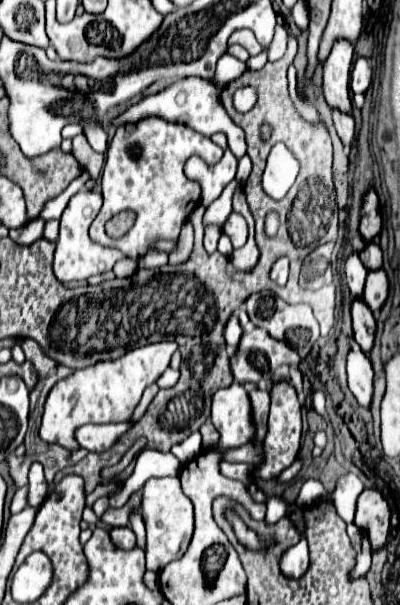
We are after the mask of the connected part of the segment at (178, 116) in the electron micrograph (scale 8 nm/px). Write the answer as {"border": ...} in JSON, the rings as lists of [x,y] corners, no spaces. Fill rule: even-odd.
{"border":[[[185,77],[185,79],[179,79],[175,83],[169,83],[163,91],[159,91],[155,95],[149,95],[149,97],[141,99],[137,105],[129,107],[113,123],[115,125],[137,123],[139,119],[149,117],[149,115],[157,115],[157,117],[163,117],[163,119],[173,121],[173,123],[183,123],[183,125],[191,127],[193,131],[197,131],[197,133],[201,133],[205,137],[211,137],[213,133],[223,131],[223,133],[227,133],[228,143],[231,145],[229,149],[233,151],[233,155],[237,159],[241,159],[247,153],[245,133],[231,121],[231,117],[227,115],[227,111],[223,109],[221,101],[219,101],[219,89],[209,79],[203,79],[203,77]],[[213,93],[215,93],[215,99],[213,99]]]}

